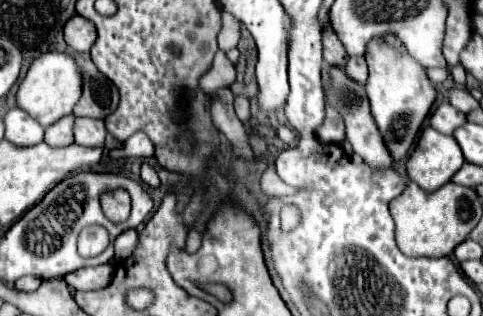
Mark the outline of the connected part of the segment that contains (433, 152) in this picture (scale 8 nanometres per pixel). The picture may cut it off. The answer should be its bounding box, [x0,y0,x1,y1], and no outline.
[406,126,464,192]

